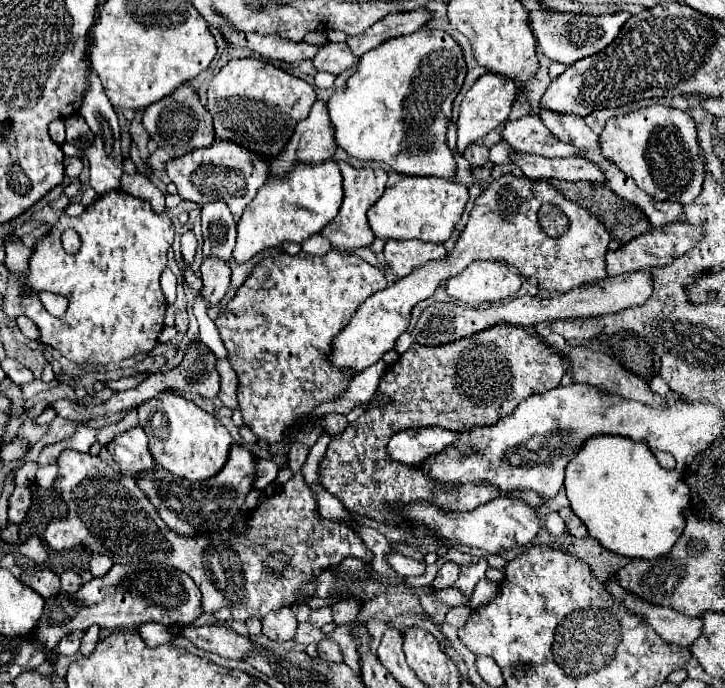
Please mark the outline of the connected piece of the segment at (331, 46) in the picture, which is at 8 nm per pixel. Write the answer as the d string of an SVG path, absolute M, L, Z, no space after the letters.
M315 31L308 33L304 41L309 44L318 45L320 48L318 54L314 56L314 66L318 70L326 70L334 76L342 74L348 70L352 64L356 64L356 56L352 54L346 43L334 43L327 39L326 32Z

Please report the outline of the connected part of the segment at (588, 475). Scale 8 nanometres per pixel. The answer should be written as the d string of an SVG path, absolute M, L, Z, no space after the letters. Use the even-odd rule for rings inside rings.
M594 436L572 458L566 468L564 488L572 512L586 524L588 534L606 550L626 558L658 558L670 552L672 544L686 528L682 512L688 508L690 490L682 482L678 470L664 470L654 458L652 450L642 442L632 442L622 436Z

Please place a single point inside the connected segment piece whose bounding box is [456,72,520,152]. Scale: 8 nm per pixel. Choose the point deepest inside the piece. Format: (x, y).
(487, 104)

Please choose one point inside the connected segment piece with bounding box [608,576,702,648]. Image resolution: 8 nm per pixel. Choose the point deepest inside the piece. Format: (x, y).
(671, 626)

